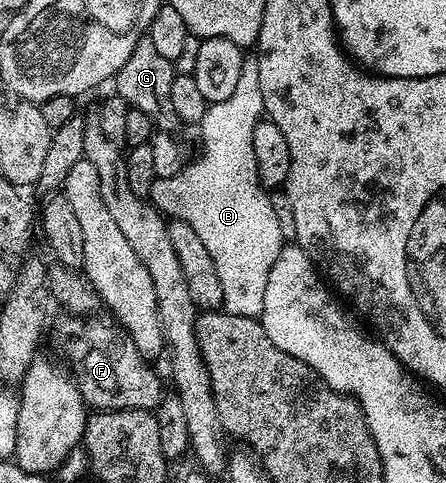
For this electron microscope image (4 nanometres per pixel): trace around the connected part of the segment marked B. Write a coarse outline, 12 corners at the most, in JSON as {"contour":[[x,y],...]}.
{"contour":[[257,59],[205,107],[205,151],[148,201],[203,240],[224,313],[260,319],[283,245],[257,179]]}

